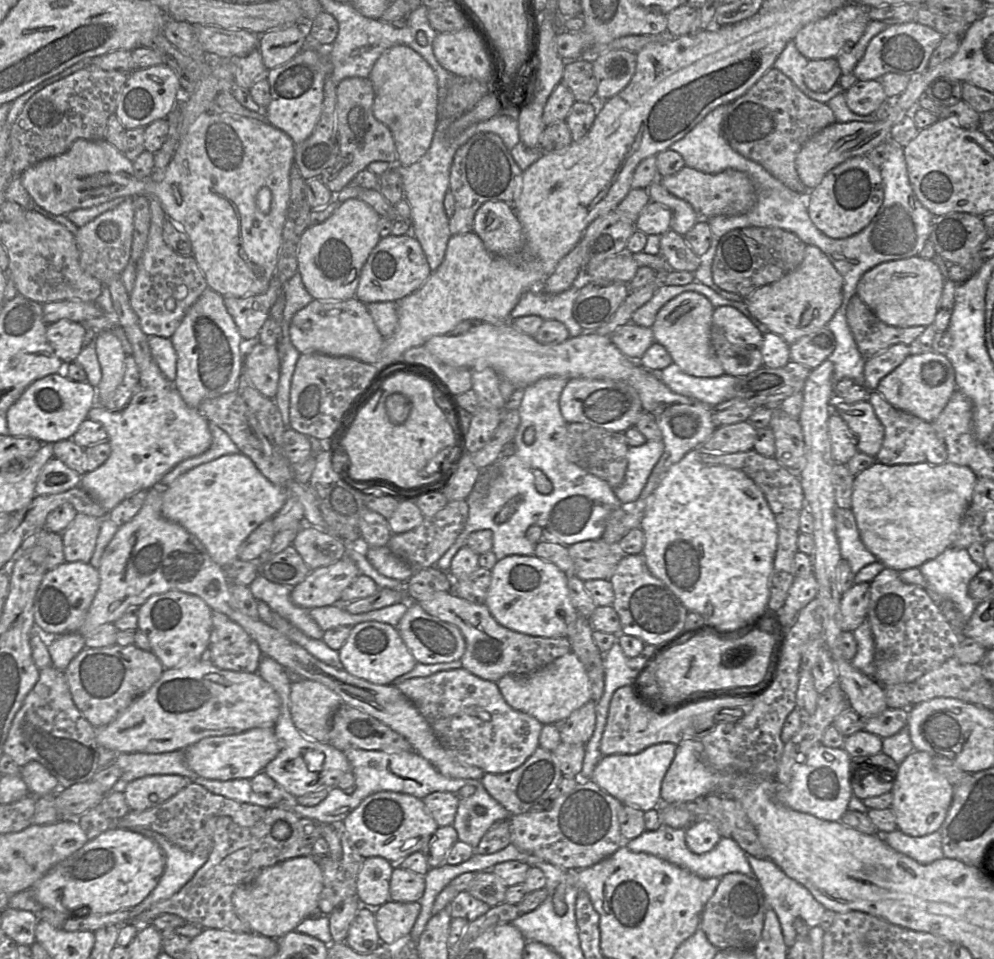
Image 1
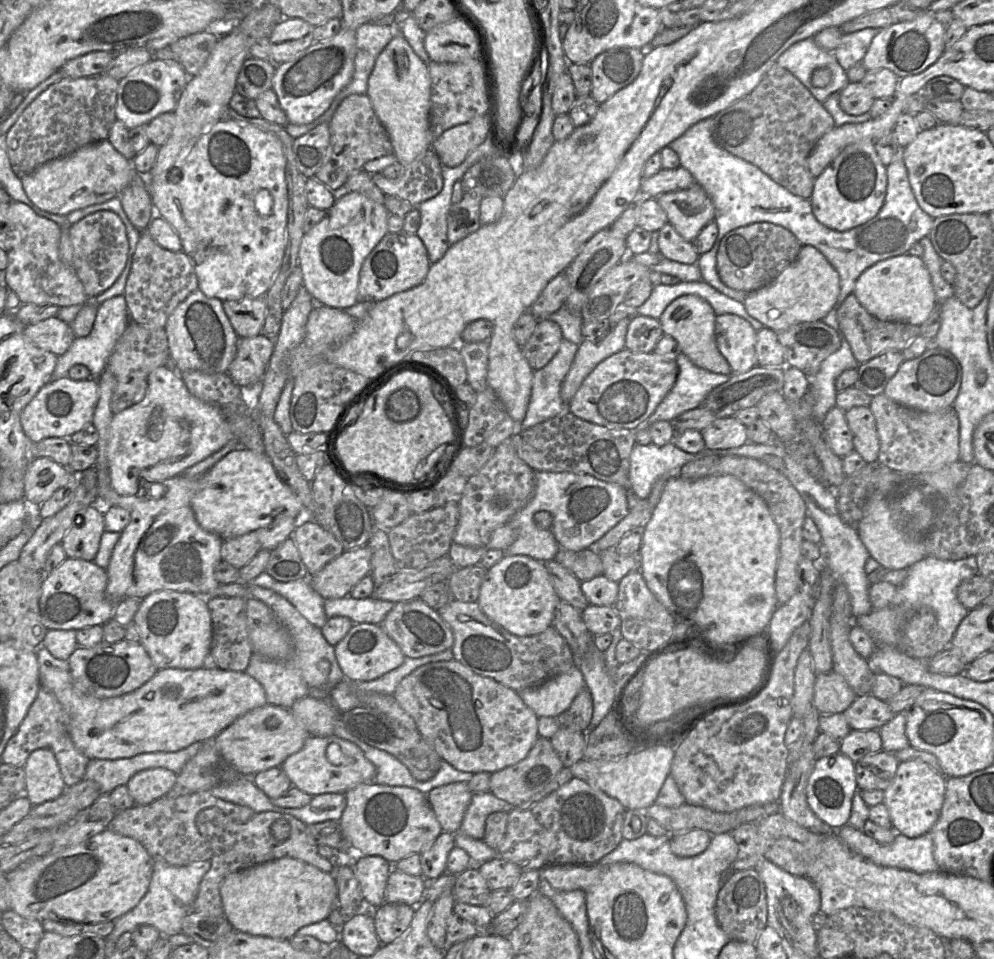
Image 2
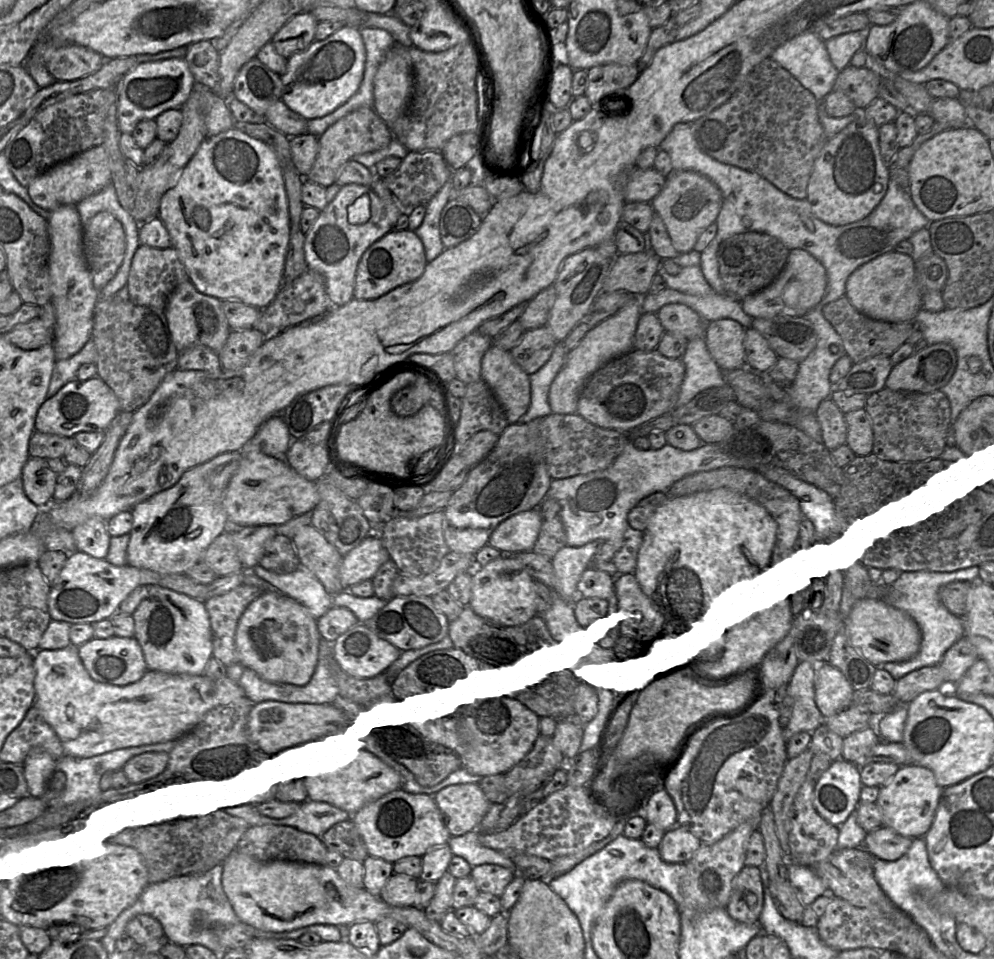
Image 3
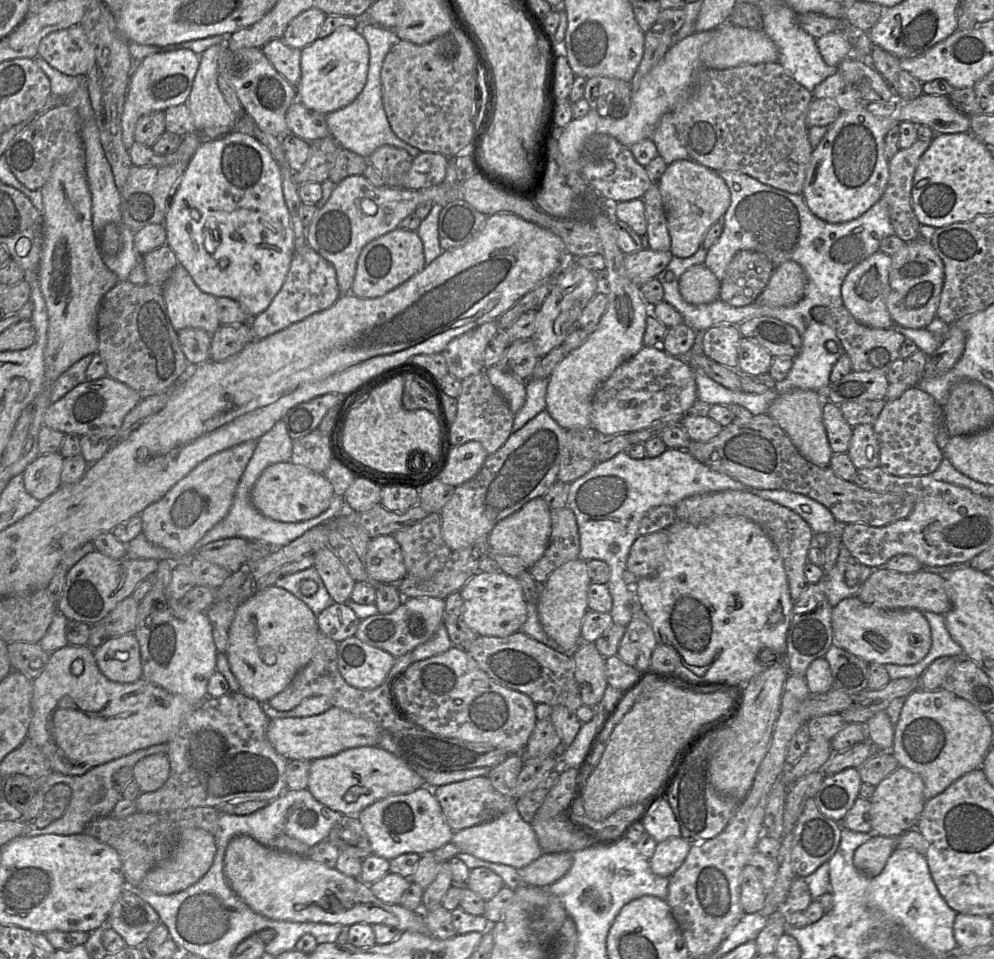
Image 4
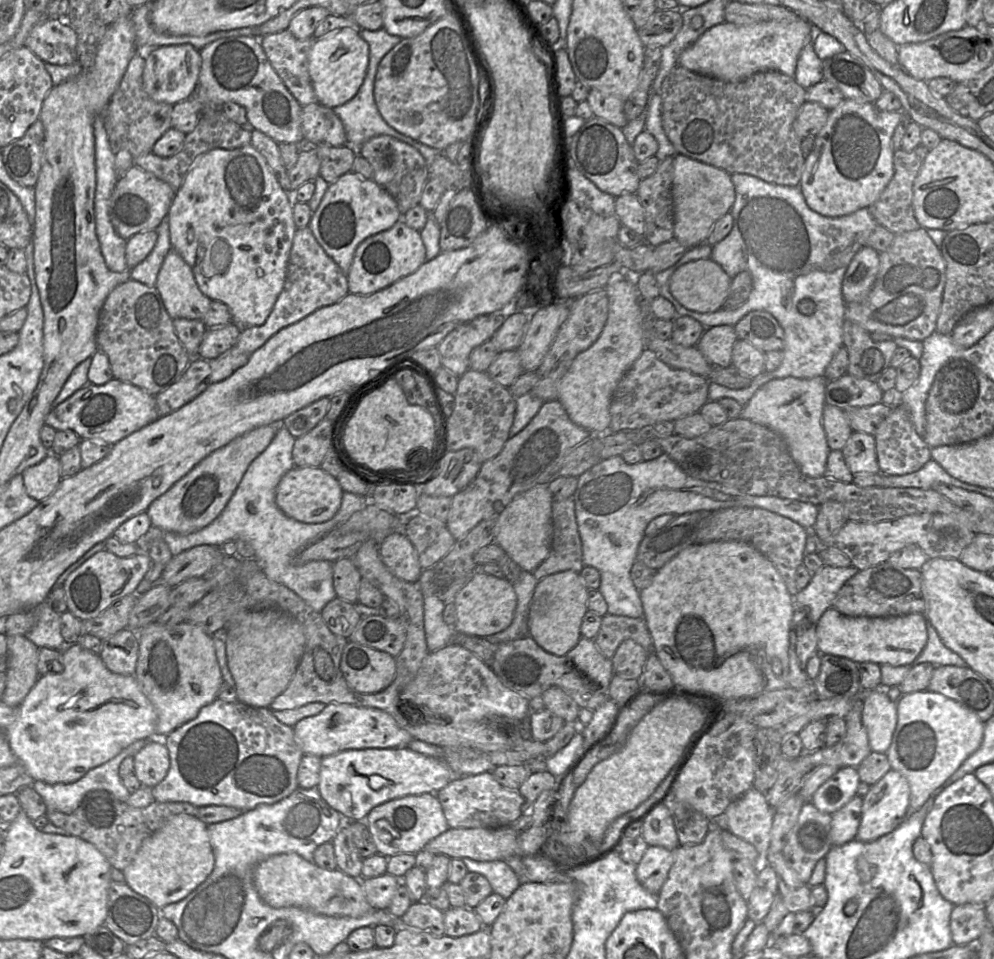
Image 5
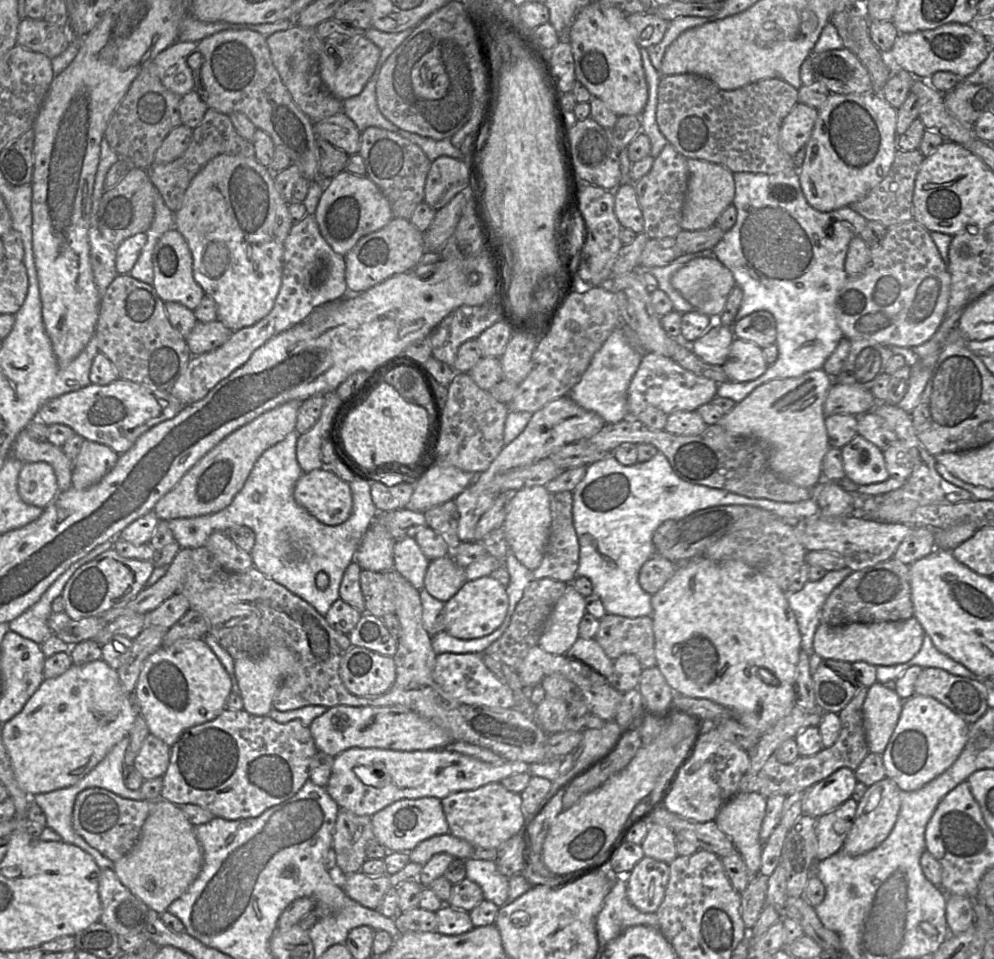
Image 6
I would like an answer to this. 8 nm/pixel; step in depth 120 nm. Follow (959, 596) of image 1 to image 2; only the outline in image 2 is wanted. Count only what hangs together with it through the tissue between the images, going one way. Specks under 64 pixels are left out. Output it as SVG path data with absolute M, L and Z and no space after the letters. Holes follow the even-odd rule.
M974 556L956 561L943 561L925 557L907 569L907 578L897 587L893 606L920 608L927 606L936 615L939 629L944 634L944 646L949 647L960 623L969 613L957 598L957 588L961 582L978 575L977 561Z

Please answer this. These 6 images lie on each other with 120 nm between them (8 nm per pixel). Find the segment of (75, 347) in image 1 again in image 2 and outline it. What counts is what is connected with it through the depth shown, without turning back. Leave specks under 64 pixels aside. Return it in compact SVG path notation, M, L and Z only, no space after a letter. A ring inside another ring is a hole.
M57 317L26 325L24 335L35 346L56 356L63 355L76 338L70 324Z

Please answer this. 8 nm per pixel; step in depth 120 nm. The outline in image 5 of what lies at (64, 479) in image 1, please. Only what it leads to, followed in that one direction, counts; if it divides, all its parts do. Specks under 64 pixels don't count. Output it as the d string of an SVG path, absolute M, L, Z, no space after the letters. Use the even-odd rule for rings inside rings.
M49 453L40 463L27 468L22 476L27 494L43 501L54 493L62 480L59 457Z

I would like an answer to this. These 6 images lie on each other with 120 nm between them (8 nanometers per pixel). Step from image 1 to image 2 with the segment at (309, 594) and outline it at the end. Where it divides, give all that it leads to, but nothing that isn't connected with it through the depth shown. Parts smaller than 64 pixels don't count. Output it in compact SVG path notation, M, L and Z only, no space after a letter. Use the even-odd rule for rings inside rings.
M365 545L344 551L316 574L309 576L309 582L324 600L339 599L348 596L370 574L370 570L371 550Z

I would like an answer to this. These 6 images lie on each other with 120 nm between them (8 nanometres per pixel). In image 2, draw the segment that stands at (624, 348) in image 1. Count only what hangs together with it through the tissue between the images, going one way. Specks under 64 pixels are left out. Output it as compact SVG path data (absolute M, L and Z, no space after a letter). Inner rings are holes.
M635 314L629 319L625 349L634 353L651 353L662 335L659 319Z

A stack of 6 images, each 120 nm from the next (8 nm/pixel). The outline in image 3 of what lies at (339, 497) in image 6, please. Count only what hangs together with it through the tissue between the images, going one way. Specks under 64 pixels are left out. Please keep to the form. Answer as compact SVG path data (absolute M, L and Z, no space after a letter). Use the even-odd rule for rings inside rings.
M252 452L243 454L238 470L226 489L223 506L231 524L245 527L285 524L313 511L318 502L318 483L297 473L284 457Z

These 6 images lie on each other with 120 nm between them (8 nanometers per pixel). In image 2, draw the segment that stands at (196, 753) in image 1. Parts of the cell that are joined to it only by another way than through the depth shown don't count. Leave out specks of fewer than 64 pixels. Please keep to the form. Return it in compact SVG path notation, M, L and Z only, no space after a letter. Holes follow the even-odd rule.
M267 703L239 717L215 737L215 743L224 759L242 776L252 777L259 772L281 767L289 756L302 749L310 736L290 709Z

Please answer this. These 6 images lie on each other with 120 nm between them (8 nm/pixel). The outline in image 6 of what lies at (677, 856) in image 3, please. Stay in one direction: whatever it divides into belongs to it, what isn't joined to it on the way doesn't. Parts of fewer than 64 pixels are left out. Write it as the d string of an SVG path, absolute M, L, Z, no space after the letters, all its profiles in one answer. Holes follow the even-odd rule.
M644 855L623 877L629 902L642 913L656 913L668 885L669 865Z

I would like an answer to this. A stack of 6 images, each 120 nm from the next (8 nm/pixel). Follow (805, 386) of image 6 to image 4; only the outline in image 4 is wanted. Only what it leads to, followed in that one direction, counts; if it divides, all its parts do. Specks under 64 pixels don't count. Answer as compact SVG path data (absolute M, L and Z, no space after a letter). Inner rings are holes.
M793 389L778 396L767 414L786 432L798 451L811 463L826 467L833 455L822 419L823 394L813 390Z

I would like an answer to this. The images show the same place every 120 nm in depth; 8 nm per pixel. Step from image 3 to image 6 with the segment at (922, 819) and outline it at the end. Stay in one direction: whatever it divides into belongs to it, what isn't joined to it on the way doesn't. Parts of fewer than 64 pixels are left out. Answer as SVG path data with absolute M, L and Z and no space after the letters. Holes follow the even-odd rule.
M885 777L867 788L858 802L854 822L843 845L850 856L859 856L878 847L892 831L900 811L900 788L889 777Z

